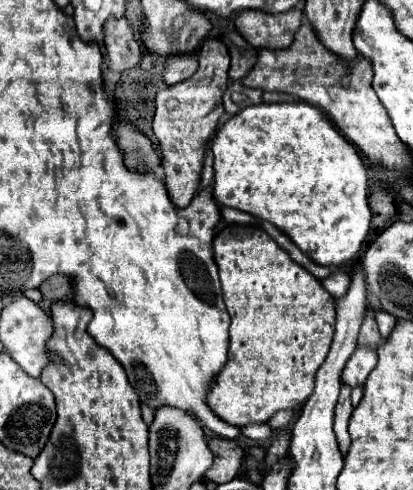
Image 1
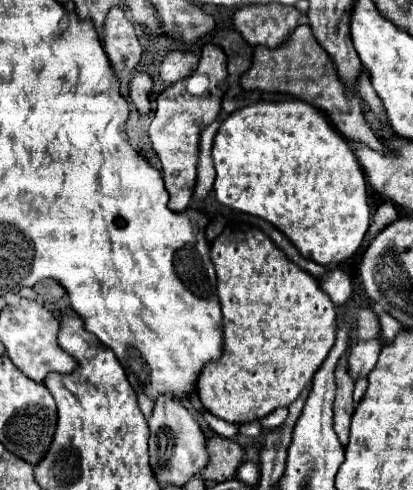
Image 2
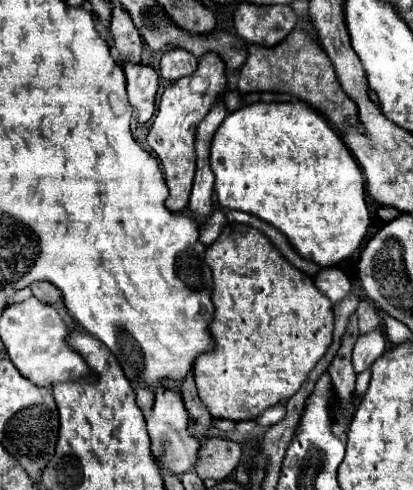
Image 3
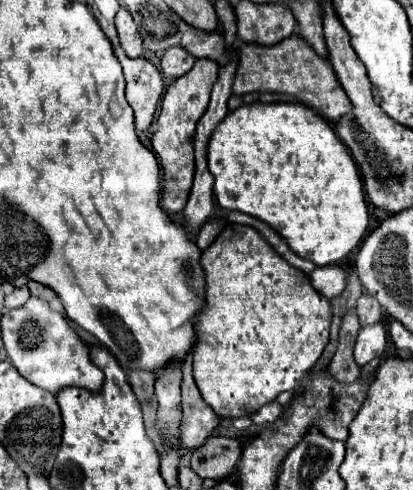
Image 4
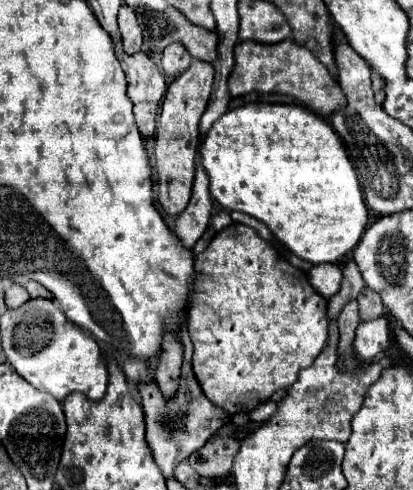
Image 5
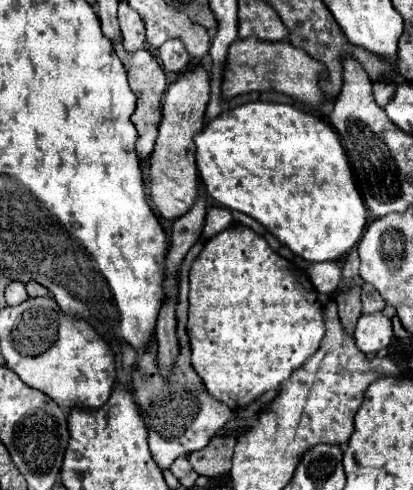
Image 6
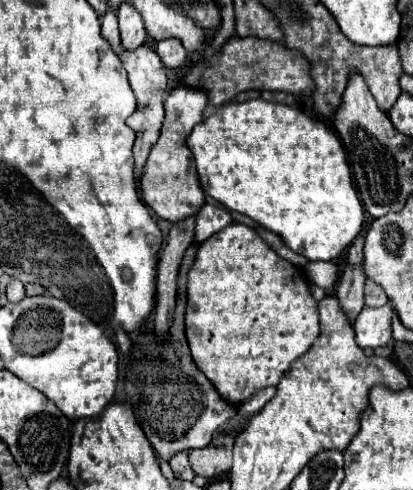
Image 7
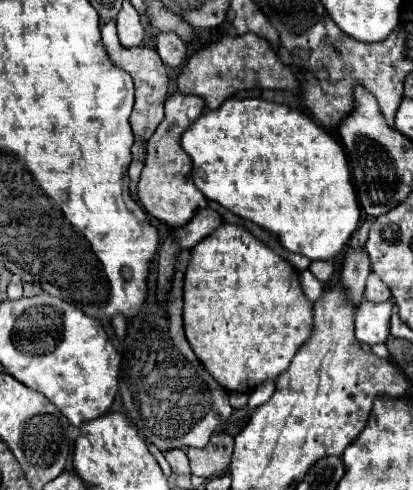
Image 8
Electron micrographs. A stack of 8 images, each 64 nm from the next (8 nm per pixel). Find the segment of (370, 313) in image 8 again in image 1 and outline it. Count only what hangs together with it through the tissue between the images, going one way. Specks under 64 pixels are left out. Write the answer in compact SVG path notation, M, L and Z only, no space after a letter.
M356 346L354 354L350 356L350 360L346 362L346 368L342 372L342 382L348 384L350 388L354 386L364 386L368 374L374 370L378 362L378 354L374 348L362 348L362 346Z

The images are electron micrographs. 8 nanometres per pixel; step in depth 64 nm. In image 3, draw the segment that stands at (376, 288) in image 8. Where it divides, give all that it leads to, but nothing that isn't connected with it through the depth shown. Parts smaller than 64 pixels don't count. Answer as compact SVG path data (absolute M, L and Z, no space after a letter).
M362 300L356 308L358 320L360 320L360 332L370 332L380 328L380 310L376 308L374 302L370 300Z

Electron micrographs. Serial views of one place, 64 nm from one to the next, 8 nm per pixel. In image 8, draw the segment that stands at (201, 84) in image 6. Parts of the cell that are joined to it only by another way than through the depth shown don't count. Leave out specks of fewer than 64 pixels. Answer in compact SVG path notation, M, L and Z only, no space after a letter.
M182 92L172 94L166 100L166 116L146 146L146 164L142 168L142 176L138 182L138 202L150 216L158 218L170 228L184 226L196 212L208 206L208 200L192 184L190 178L192 160L188 160L186 152L180 150L182 132L202 114L202 108L204 108L204 100L200 100L200 96L182 94Z

